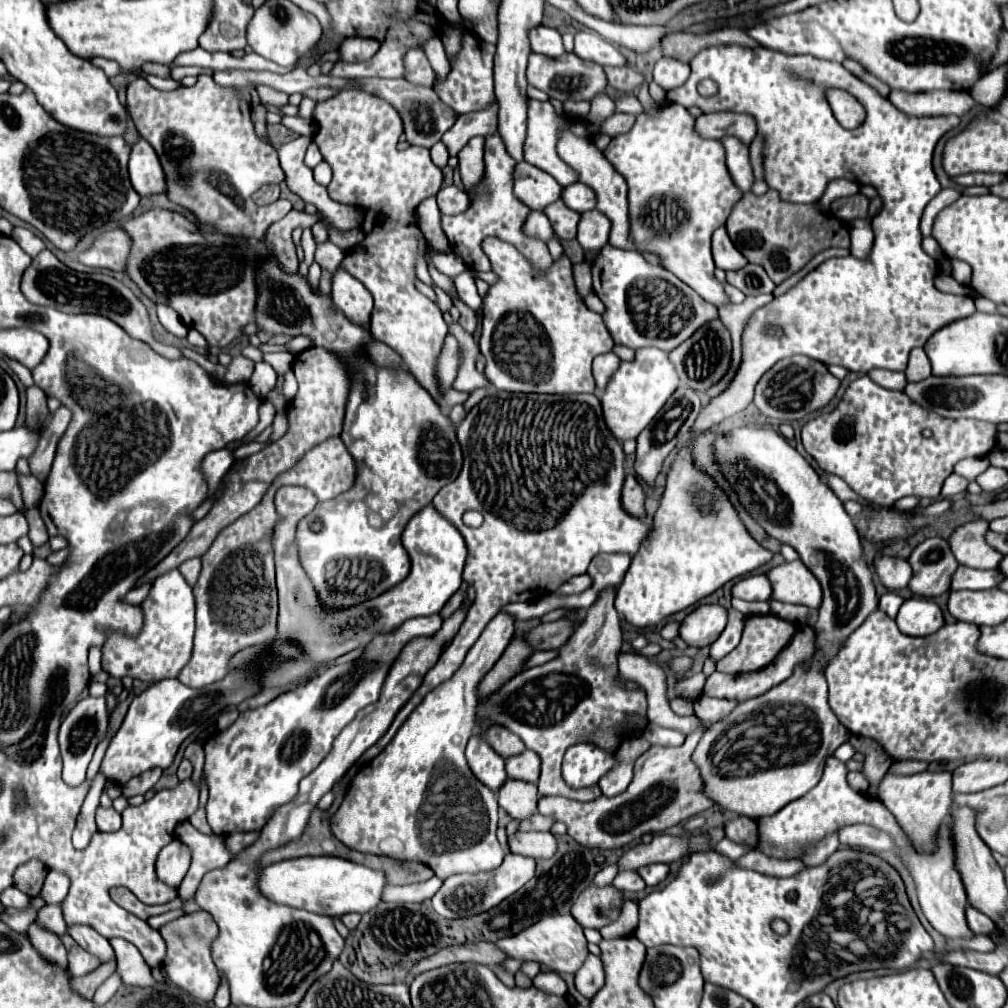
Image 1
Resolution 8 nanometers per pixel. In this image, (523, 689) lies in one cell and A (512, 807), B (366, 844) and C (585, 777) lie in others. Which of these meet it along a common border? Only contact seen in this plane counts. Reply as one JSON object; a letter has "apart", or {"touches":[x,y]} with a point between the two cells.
{"A":{"touches":[537,789]},"B":{"touches":[475,715]},"C":{"touches":[562,763]}}

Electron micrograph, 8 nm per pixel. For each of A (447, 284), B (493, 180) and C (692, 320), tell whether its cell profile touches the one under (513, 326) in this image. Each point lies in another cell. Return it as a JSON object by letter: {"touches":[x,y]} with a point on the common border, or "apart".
{"A":"apart","B":{"touches":[515,249]},"C":{"touches":[607,330]}}

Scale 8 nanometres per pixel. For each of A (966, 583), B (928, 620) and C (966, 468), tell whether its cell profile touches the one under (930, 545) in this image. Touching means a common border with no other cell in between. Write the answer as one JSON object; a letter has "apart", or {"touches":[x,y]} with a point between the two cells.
{"A":{"touches":[951,577]},"B":{"touches":[923,597]},"C":"apart"}

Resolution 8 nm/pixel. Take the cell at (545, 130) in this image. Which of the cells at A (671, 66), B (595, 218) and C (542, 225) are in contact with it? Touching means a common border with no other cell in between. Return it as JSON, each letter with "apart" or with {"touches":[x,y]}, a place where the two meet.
{"A":"apart","B":"apart","C":"apart"}

